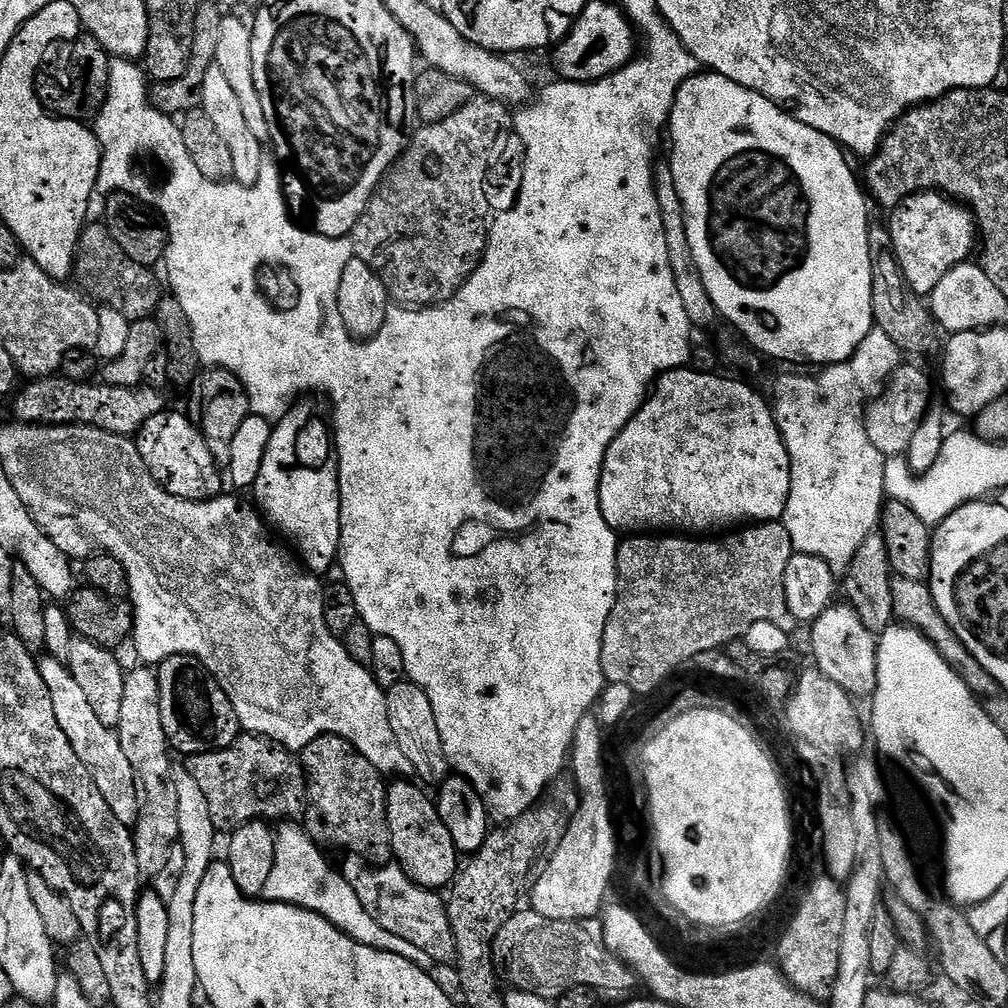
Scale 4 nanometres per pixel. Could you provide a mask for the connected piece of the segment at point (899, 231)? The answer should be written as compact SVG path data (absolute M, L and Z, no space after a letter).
M916 192L891 209L890 216L892 221L887 221L886 227L892 239L892 252L904 275L904 283L921 298L931 297L934 286L938 286L938 282L942 282L942 278L946 278L946 274L950 274L954 266L965 263L971 257L968 255L971 254L972 248L974 252L977 247L976 217L963 204L948 199L942 192Z

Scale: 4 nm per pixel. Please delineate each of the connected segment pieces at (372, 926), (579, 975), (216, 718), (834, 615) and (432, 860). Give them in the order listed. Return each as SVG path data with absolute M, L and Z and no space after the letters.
M288 822L284 826L284 829L276 832L274 870L270 870L270 878L266 878L263 899L270 900L273 904L293 904L310 910L329 920L335 928L342 930L360 944L398 954L410 963L417 964L426 973L433 971L434 962L430 954L426 954L426 950L418 950L418 946L405 942L403 938L397 938L395 934L390 934L390 930L382 930L382 926L378 926L378 922L374 922L374 918L366 914L366 906L358 902L358 894L354 894L354 886L350 886L343 871L336 869L335 872L328 865L327 858L320 853L323 851L299 823Z
M518 910L504 923L502 930L498 930L492 954L497 969L502 970L503 975L505 972L513 976L523 991L553 1002L568 989L628 992L638 984L636 971L606 946L603 923L596 918L551 920L531 910Z
M171 656L159 665L160 677L160 709L162 710L162 726L166 730L166 738L173 749L185 752L185 757L200 756L203 752L216 752L219 748L229 748L242 735L240 719L222 686L210 673L201 660L193 656Z
M847 602L833 603L817 620L811 621L812 656L816 659L815 667L830 682L838 682L842 690L846 690L853 698L871 697L876 690L876 650L877 633L866 630L862 618Z
M396 778L386 788L386 814L392 839L392 854L395 863L400 865L400 869L415 884L433 890L447 889L458 871L458 849L450 838L450 830L446 830L442 822L437 801L433 797L431 800L419 783L416 785L411 784L412 782L408 778Z

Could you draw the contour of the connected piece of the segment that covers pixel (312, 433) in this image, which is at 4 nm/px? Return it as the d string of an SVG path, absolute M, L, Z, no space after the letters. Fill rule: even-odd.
M304 403L293 404L281 420L275 421L270 446L266 446L266 458L262 458L262 470L258 470L254 485L254 504L281 537L289 536L292 539L291 547L309 572L326 574L337 563L340 555L340 464L336 461L334 432L329 421L320 417L314 405Z

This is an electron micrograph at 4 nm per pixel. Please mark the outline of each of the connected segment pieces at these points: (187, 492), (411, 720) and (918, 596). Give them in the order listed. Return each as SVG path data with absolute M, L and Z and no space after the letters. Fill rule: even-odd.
M165 410L154 414L154 418L150 418L140 427L134 439L142 454L142 462L146 462L146 470L150 470L153 478L170 494L183 500L213 500L225 491L226 480L222 475L221 465L214 462L214 454L210 454L210 446L206 446L206 438L199 427L193 421L191 424L182 413Z
M405 678L394 687L387 689L386 695L390 726L394 726L394 738L398 738L398 746L402 746L402 754L410 758L413 773L417 777L420 775L419 779L425 785L443 784L450 775L450 769L442 746L442 738L438 734L438 722L434 722L434 706L430 706L430 698L426 698L426 690L422 690L417 684Z
M896 576L892 581L892 593L894 594L894 617L897 621L918 629L935 646L938 654L942 654L942 658L960 675L962 682L966 682L966 686L976 697L991 698L997 695L996 679L992 677L990 670L986 670L986 666L982 666L982 662L978 662L978 658L974 658L974 654L970 654L970 650L966 650L962 638L958 638L958 634L954 634L950 622L946 622L946 618L942 618L942 614L934 602L931 587L925 581Z

